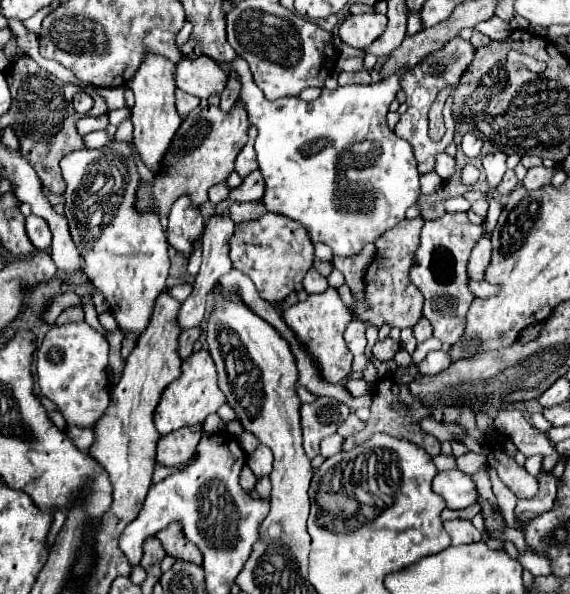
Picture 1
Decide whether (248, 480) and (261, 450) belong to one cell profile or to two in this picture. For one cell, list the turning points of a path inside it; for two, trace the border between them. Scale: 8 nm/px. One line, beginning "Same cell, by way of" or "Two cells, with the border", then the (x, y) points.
Two cells, with the border (247, 463), (250, 466), (250, 469), (252, 469), (256, 477), (259, 479)

